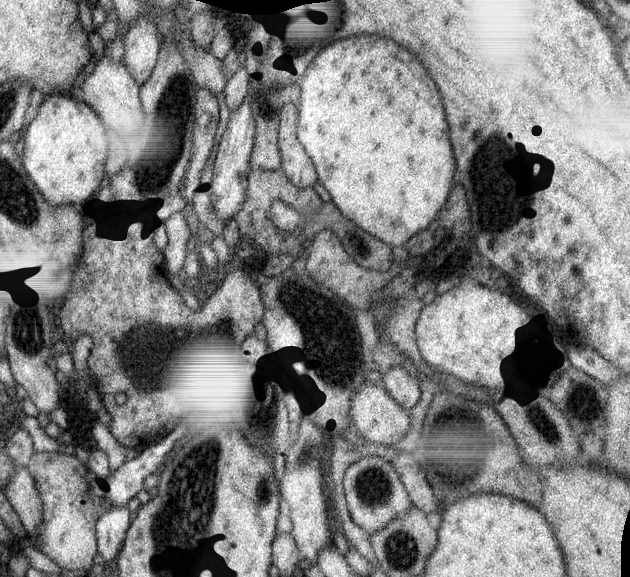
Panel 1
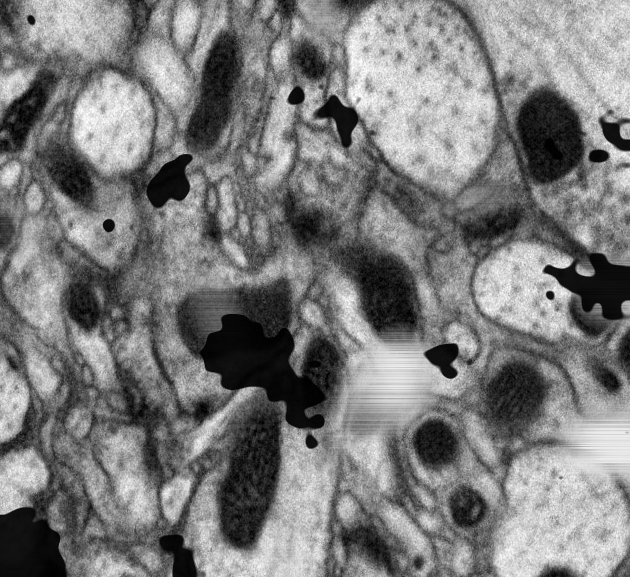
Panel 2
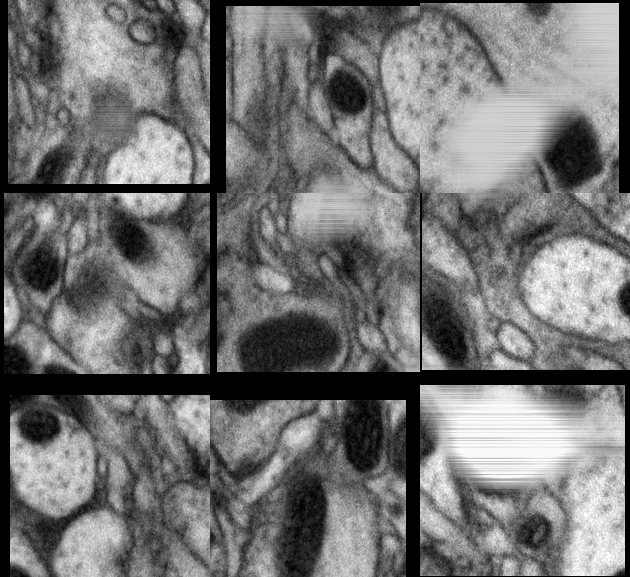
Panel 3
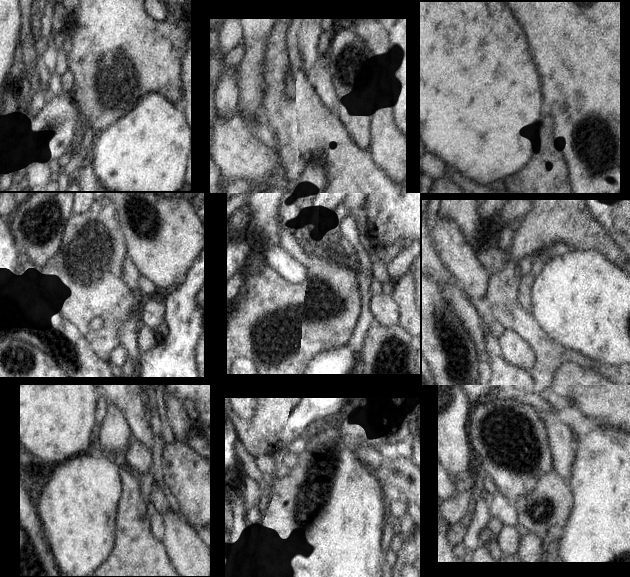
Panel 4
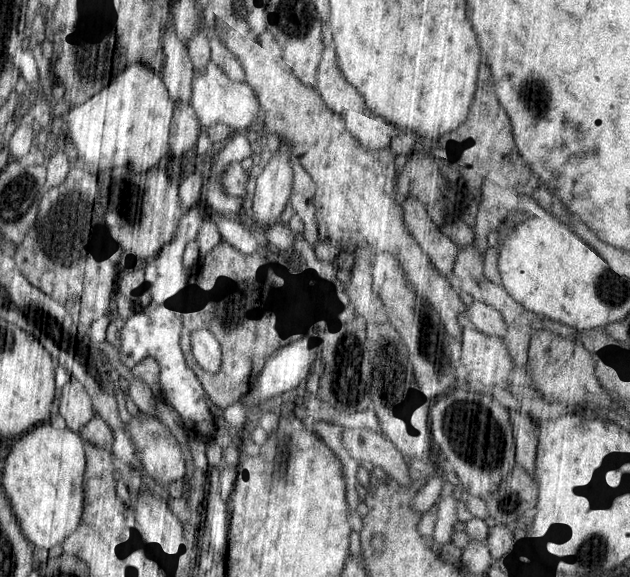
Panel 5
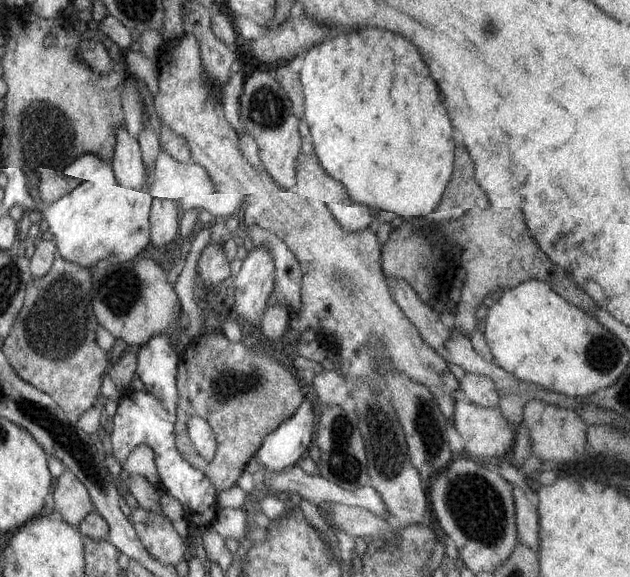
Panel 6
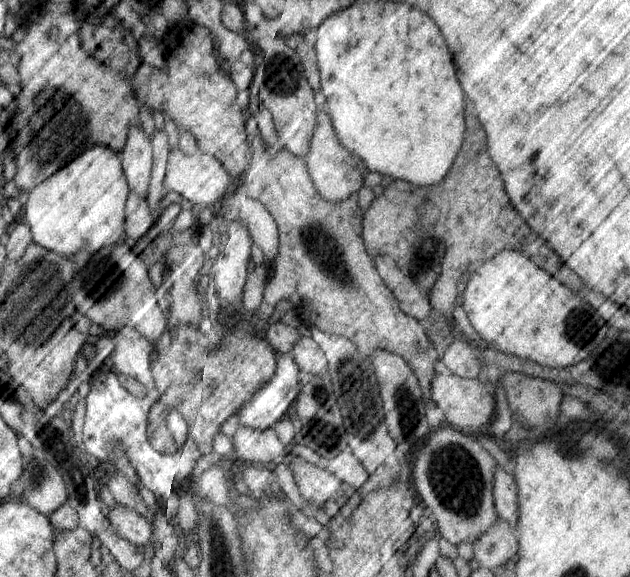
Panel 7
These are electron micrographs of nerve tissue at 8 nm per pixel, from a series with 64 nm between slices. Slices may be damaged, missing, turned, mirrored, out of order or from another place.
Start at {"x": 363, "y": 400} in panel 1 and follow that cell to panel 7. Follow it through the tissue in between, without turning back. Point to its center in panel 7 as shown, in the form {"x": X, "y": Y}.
{"x": 466, "y": 403}

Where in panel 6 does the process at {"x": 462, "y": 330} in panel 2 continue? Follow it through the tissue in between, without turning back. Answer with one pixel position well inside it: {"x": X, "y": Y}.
{"x": 480, "y": 390}

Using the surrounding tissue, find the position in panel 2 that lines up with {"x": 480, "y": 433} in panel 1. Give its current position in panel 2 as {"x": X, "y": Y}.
{"x": 539, "y": 384}

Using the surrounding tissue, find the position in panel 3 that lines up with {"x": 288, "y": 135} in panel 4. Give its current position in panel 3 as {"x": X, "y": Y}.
{"x": 290, "y": 137}

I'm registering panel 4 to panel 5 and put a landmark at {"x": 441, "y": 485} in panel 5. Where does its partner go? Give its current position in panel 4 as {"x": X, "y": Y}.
{"x": 480, "y": 492}

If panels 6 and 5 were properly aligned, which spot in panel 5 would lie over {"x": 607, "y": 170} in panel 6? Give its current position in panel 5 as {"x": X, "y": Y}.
{"x": 629, "y": 93}

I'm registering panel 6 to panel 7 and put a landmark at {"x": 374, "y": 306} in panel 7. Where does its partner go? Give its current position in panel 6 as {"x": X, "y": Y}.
{"x": 397, "y": 339}

